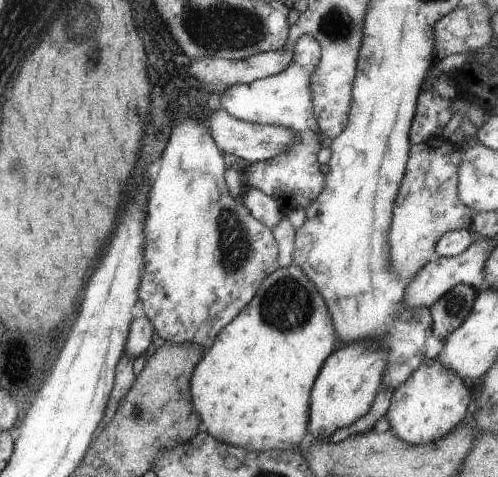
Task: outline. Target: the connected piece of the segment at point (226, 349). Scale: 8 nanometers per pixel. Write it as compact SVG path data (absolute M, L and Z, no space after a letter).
M294 263L287 267L278 267L274 272L266 276L256 296L246 305L246 308L242 312L238 313L238 316L234 320L230 321L230 324L227 324L218 333L214 344L206 350L202 360L198 362L196 368L193 370L190 381L190 392L193 405L201 418L200 432L208 433L219 441L246 449L250 452L294 449L301 444L309 432L310 399L314 381L326 358L336 350L336 344L338 344L339 340L332 317L330 316L330 311L326 304L324 304L324 298L318 292L319 290L314 286L314 283L304 274L302 267Z

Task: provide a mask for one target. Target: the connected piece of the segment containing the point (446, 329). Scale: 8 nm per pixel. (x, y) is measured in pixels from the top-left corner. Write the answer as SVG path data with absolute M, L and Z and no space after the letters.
M456 285L446 292L429 309L432 317L433 334L443 340L457 329L470 314L477 291L468 285Z

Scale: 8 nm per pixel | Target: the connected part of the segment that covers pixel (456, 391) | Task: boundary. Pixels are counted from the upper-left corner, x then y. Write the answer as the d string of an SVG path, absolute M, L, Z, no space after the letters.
M438 358L425 359L414 372L393 390L386 418L390 430L410 444L430 444L440 440L470 417L472 387L457 372L447 369Z

